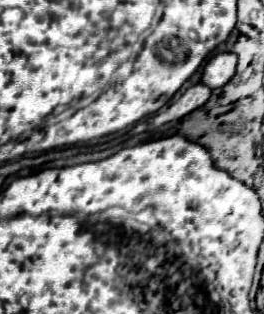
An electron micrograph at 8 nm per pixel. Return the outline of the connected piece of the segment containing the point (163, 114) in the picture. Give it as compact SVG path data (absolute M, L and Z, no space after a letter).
M197 83L197 85L189 87L177 101L173 101L169 107L161 109L153 117L153 121L149 123L149 131L157 129L157 127L161 127L161 125L165 125L169 121L175 121L175 119L181 119L181 117L189 115L191 111L201 107L209 99L209 95L211 95L211 89L207 89L203 83Z

